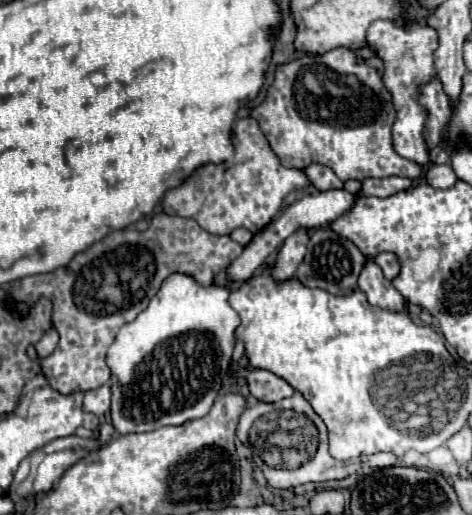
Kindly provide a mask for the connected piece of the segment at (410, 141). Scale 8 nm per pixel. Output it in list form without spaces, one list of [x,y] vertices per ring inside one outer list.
[[[396,20],[396,22],[374,22],[368,28],[368,44],[376,54],[384,60],[386,72],[384,72],[384,84],[392,94],[392,102],[396,108],[396,122],[392,126],[392,138],[394,148],[402,158],[414,160],[422,166],[430,166],[430,150],[424,140],[424,128],[426,128],[426,110],[418,102],[420,86],[436,80],[436,68],[434,68],[434,48],[432,44],[438,44],[438,34],[428,24],[420,24],[414,20]]]

